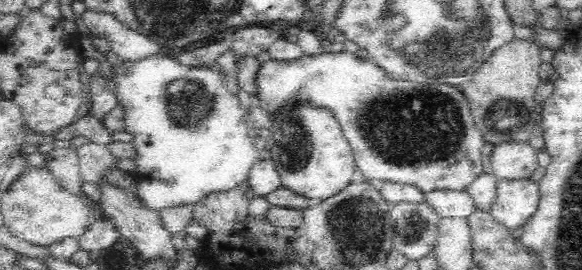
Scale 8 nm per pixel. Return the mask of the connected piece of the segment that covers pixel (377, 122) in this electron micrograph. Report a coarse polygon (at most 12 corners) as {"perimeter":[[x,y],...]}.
{"perimeter":[[348,51],[270,59],[262,108],[328,107],[367,181],[464,192],[484,139],[457,88]]}

